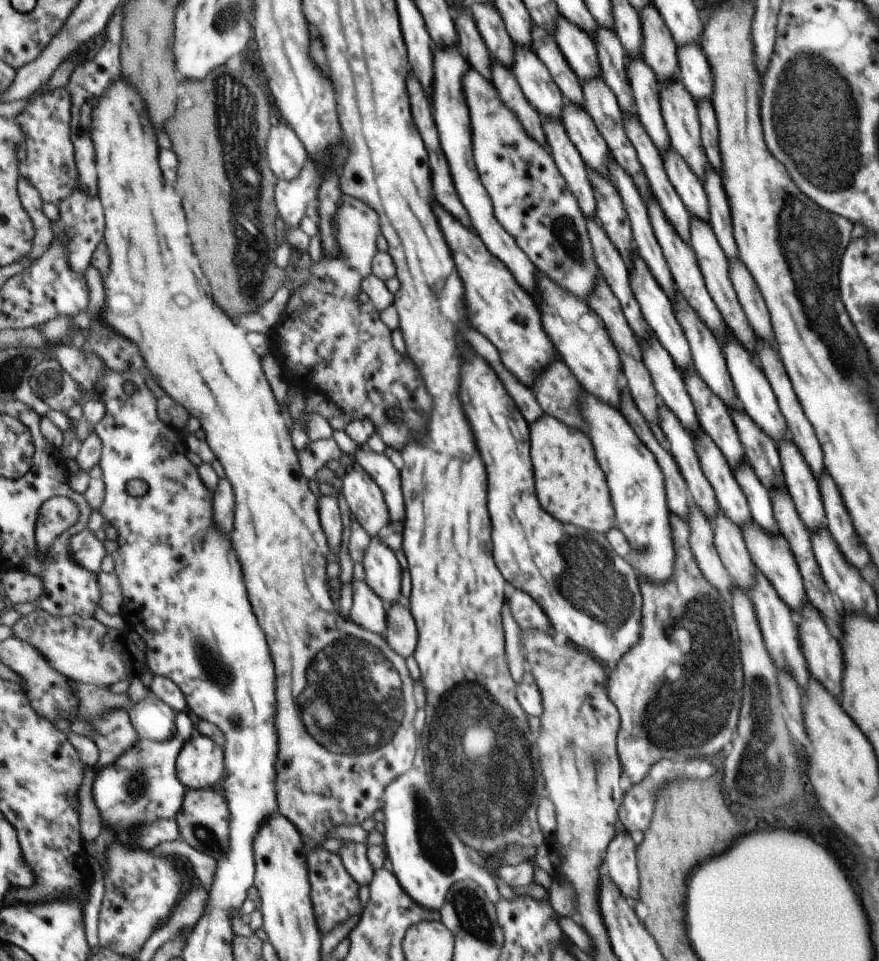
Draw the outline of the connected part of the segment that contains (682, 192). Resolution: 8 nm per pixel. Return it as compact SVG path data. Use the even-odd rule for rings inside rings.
M670 145L662 152L662 163L669 182L690 216L708 222L708 202L701 179L687 166L684 158Z

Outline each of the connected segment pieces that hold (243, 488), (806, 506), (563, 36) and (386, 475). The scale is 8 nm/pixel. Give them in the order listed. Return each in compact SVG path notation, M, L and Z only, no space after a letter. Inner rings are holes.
M123 74L121 79L117 80L117 84L112 84L109 92L105 92L99 98L99 102L97 102L97 106L95 106L95 110L92 112L91 132L93 132L93 142L95 142L95 148L97 148L98 194L104 203L105 214L107 214L105 241L107 246L109 246L109 252L111 252L111 266L109 266L111 272L104 276L103 283L106 296L105 308L102 314L103 324L107 324L114 332L121 334L134 343L140 350L144 360L147 358L145 366L161 380L163 388L177 402L181 402L193 416L197 416L203 422L203 428L207 432L209 444L211 444L213 452L217 454L217 458L221 460L221 464L225 466L227 478L235 486L237 520L235 520L235 532L233 532L233 546L235 546L235 550L237 550L237 554L241 558L243 570L245 570L245 582L249 586L249 598L253 602L253 608L257 610L257 616L261 618L261 626L265 626L265 634L269 634L269 646L273 646L273 660L277 662L276 726L277 730L281 730L281 756L279 756L281 770L277 770L278 777L276 780L279 809L301 830L301 834L305 834L304 840L309 850L319 849L321 848L321 842L325 842L327 838L330 838L327 834L331 834L333 830L337 830L341 826L363 824L367 818L371 818L379 810L382 810L386 803L386 798L384 797L386 788L395 779L413 769L413 760L417 756L417 740L413 731L415 712L417 712L415 694L413 694L413 678L409 674L407 660L391 648L385 636L371 632L353 621L345 620L336 609L335 600L331 598L331 592L329 592L329 578L327 577L327 559L331 559L332 548L322 527L319 497L313 494L313 490L309 486L310 478L305 476L303 472L299 451L293 444L291 430L287 429L289 428L287 424L289 424L292 415L290 413L285 414L281 410L281 406L277 408L274 398L273 404L271 404L271 394L275 394L275 392L273 392L269 379L263 372L261 356L251 348L251 344L247 340L247 331L243 330L241 326L237 326L221 310L221 306L217 306L217 302L213 300L211 282L203 274L199 258L193 252L193 242L189 238L189 222L187 222L185 208L181 204L181 196L177 194L173 184L165 182L163 170L159 166L159 144L157 144L159 136L155 132L153 122L149 120L147 103L140 90L129 81L123 79Z
M779 439L776 444L784 487L795 503L797 514L808 527L809 534L825 524L821 498L817 492L818 482L811 474L799 449L790 439Z
M557 14L552 34L566 63L580 82L600 74L594 42L584 30Z
M361 447L355 454L356 464L367 471L384 491L392 522L405 518L405 496L403 496L403 480L397 466L385 456L367 447Z

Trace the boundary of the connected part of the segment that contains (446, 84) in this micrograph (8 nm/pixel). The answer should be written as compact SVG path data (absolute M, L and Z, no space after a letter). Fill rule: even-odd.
M458 44L435 48L436 74L433 83L433 108L435 108L437 128L441 130L441 146L449 158L449 166L453 166L453 178L457 182L457 192L461 194L461 200L465 202L465 206L469 206L469 214L473 218L475 228L483 236L489 250L493 250L493 254L496 254L497 258L509 266L516 282L537 302L537 276L533 272L533 263L528 255L517 246L512 235L496 217L492 195L487 192L487 187L481 182L480 170L477 170L477 164L475 164L472 115L464 91L464 78L470 69L473 68L464 54L461 54Z

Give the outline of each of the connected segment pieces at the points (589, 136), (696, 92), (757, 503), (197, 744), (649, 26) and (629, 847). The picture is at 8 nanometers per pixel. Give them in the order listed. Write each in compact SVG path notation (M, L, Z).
M565 102L560 121L585 166L593 167L593 170L609 179L605 166L609 158L607 145L584 107Z
M695 42L680 46L678 50L680 75L679 79L695 103L702 98L710 100L712 74L700 46Z
M744 458L734 468L733 476L745 497L751 520L769 534L778 533L772 513L771 494Z
M201 732L193 733L177 761L181 782L188 789L213 788L227 774L225 751Z
M654 5L640 8L643 26L643 44L640 56L655 73L660 86L673 78L673 70L678 65L675 58L675 44L667 25Z
M625 830L609 841L602 861L603 873L614 883L620 893L630 901L637 898L637 869L635 868L635 846L631 835Z

